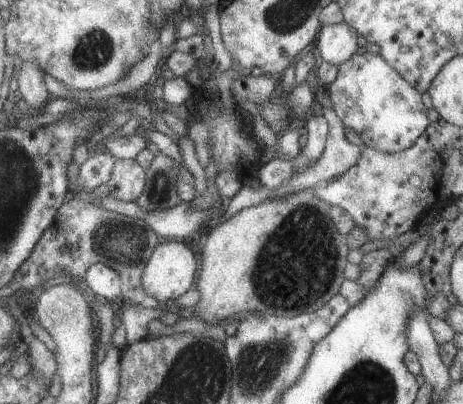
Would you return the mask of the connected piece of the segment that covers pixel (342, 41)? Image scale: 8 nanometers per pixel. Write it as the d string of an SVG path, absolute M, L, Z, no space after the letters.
M345 23L320 26L313 50L316 57L334 66L347 61L357 49L357 35L351 26Z

